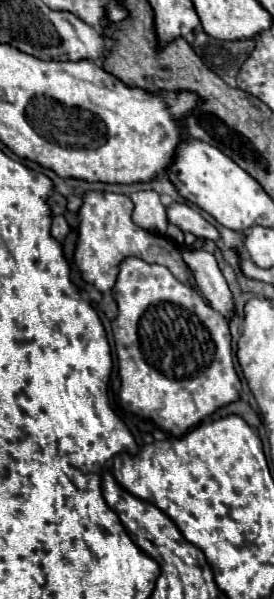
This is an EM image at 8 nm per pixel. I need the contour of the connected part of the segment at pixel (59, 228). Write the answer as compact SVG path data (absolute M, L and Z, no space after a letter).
M55 216L55 218L53 218L53 228L51 228L53 238L59 240L59 242L63 242L65 236L67 236L67 232L69 232L69 224L67 224L65 216Z

